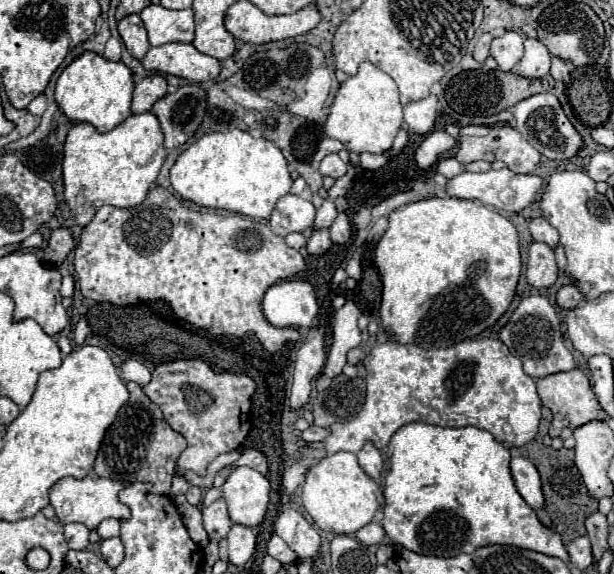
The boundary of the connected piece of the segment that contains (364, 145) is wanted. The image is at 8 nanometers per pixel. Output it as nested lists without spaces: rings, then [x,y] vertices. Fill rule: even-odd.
[[[370,62],[360,64],[358,74],[346,78],[346,82],[338,88],[336,98],[330,106],[328,120],[324,124],[324,134],[328,138],[336,138],[344,144],[346,150],[352,152],[372,152],[372,154],[384,154],[392,148],[394,136],[398,134],[402,126],[402,106],[404,119],[404,106],[398,100],[398,88],[396,82],[376,68]]]

